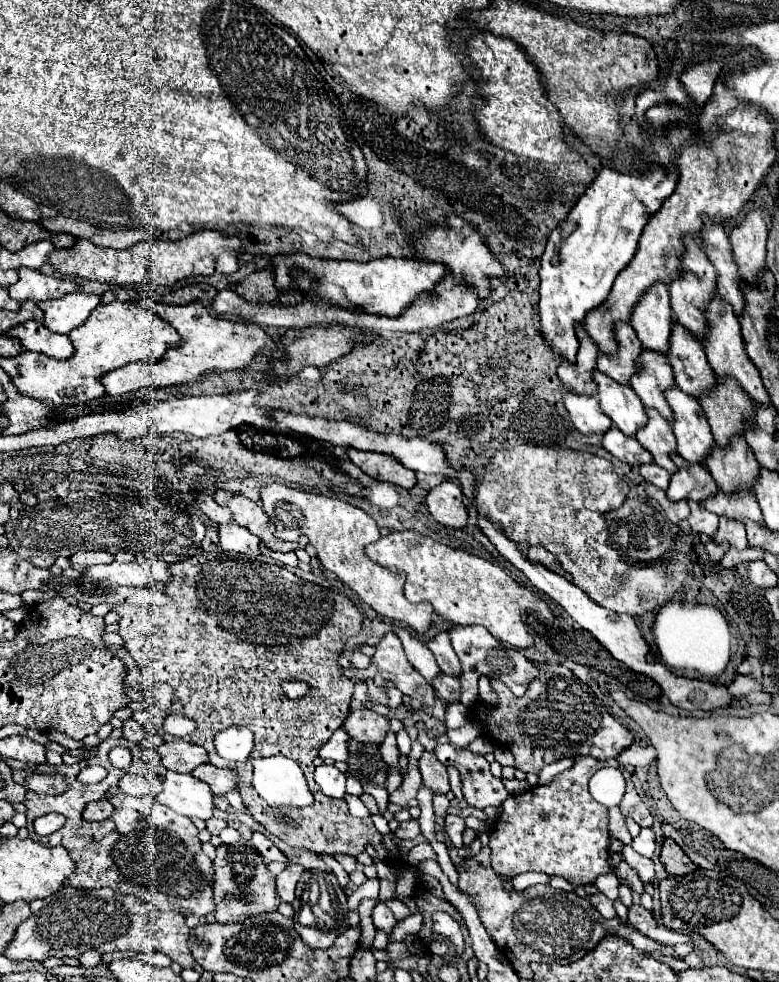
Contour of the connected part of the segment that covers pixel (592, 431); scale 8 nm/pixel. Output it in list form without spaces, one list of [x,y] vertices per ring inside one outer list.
[[[563,391],[563,401],[575,429],[583,435],[603,435],[613,425],[611,419],[607,419],[601,411],[597,397],[585,397]]]

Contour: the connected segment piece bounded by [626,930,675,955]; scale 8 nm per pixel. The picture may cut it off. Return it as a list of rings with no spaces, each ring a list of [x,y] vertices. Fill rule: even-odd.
[[[636,930],[626,936],[626,939],[628,939],[635,948],[641,951],[649,953],[659,951],[663,953],[663,955],[675,955],[675,953],[673,953],[673,947],[667,947],[667,945],[653,941]]]

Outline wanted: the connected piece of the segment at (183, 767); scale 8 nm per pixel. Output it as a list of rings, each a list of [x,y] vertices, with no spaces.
[[[181,739],[167,741],[159,745],[159,755],[163,759],[165,769],[175,773],[191,773],[197,765],[207,763],[207,751],[199,745],[185,743]]]

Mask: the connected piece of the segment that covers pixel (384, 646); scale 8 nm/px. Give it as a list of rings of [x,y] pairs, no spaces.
[[[389,631],[379,641],[379,645],[375,647],[375,655],[371,657],[371,665],[367,669],[343,670],[343,673],[354,683],[366,682],[369,677],[383,677],[385,681],[393,681],[403,695],[423,701],[423,704],[430,707],[435,703],[433,689],[421,677],[421,673],[415,671],[415,667],[407,661],[401,641],[393,631]]]

